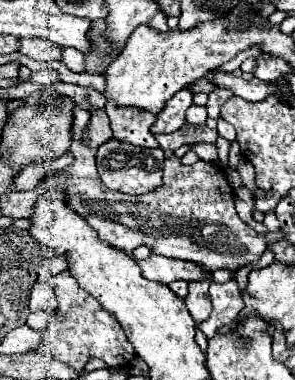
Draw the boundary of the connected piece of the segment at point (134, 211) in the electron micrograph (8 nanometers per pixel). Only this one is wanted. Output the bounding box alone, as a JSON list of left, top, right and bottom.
[60,107,266,271]

